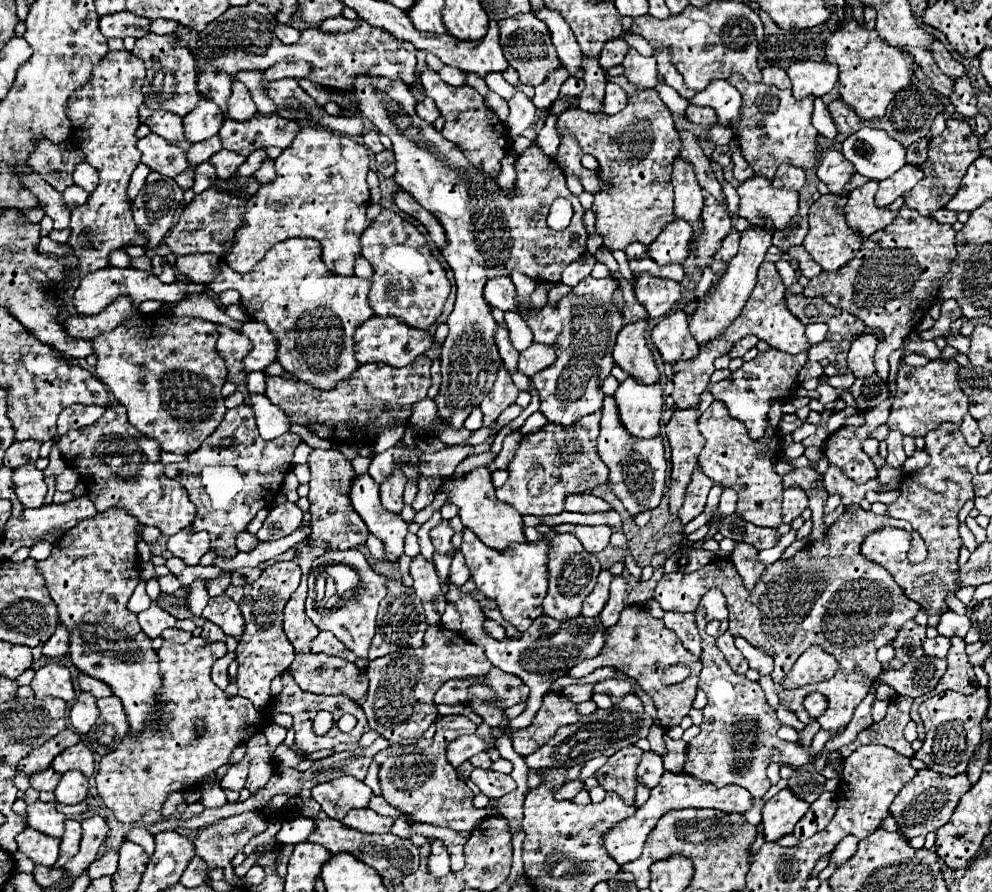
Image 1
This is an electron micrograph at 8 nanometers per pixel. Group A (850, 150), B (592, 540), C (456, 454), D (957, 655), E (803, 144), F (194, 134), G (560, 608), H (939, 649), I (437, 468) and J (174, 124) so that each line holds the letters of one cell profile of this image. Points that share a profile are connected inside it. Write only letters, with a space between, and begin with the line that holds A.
A
B
C I
D
E
F
G
H
J

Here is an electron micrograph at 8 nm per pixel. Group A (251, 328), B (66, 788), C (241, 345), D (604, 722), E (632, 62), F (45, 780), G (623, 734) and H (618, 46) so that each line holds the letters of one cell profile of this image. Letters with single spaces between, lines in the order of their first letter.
A
B
C
D G
E
F
H

